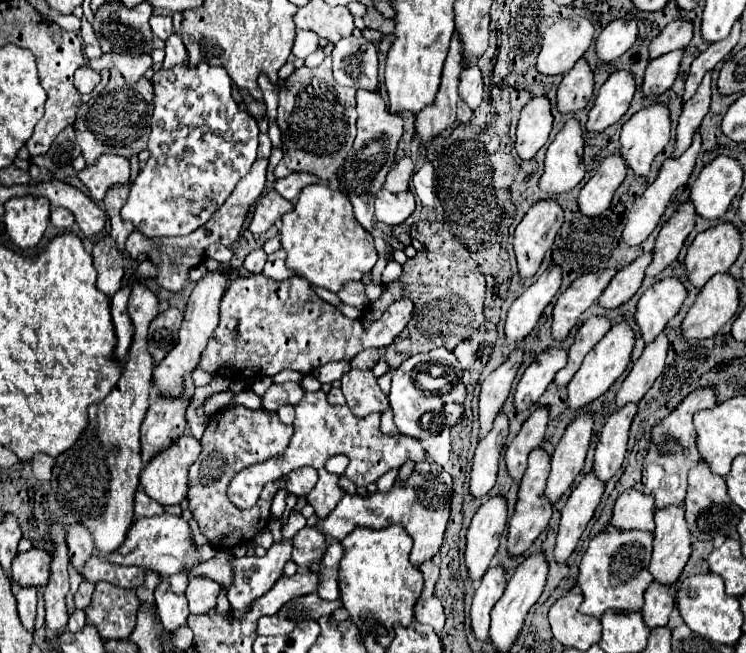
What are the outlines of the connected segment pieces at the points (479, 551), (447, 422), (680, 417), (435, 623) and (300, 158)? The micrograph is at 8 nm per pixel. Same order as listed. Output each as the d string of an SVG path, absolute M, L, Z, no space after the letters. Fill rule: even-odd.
M502 495L488 497L472 517L466 535L464 561L474 581L480 581L492 563L500 537L508 525L508 503Z
M428 353L428 355L432 357L422 359L422 355L412 355L396 371L392 371L392 391L388 395L398 433L404 433L416 439L426 439L430 435L438 435L444 427L458 425L464 415L464 401L468 395L462 383L456 383L448 393L442 393L442 395L430 395L424 389L416 387L416 369L418 367L426 369L430 363L434 363L434 353Z
M698 387L690 395L686 395L680 405L670 411L658 425L650 429L650 449L644 457L644 471L642 471L642 489L644 493L652 493L656 499L656 507L668 507L668 505L682 505L686 497L686 475L690 467L694 467L700 461L698 449L696 449L696 431L692 415L700 409L712 409L716 405L716 395L712 387Z
M438 597L432 599L418 599L416 607L414 607L414 617L420 623L428 623L434 627L436 633L442 633L444 623L446 623L446 615L444 615L444 607L442 601Z
M326 57L316 69L300 67L278 85L278 127L282 131L284 157L274 169L276 177L286 177L294 171L314 173L322 181L332 181L344 157L352 149L356 131L356 91L342 87L332 77L332 63Z

